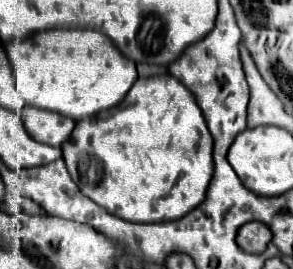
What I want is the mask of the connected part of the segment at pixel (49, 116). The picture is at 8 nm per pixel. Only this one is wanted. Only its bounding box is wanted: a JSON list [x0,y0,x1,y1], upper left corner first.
[21,107,75,147]

